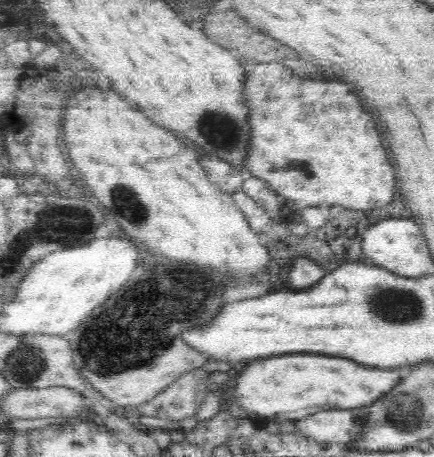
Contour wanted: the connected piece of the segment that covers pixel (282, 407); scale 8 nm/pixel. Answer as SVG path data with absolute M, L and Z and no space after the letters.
M286 354L246 366L240 372L238 380L234 380L234 384L230 386L230 392L238 406L263 418L278 418L286 414L290 414L288 418L296 414L304 414L303 417L306 417L319 410L369 406L392 390L409 372L410 368L366 368L352 360L330 358L325 354Z

